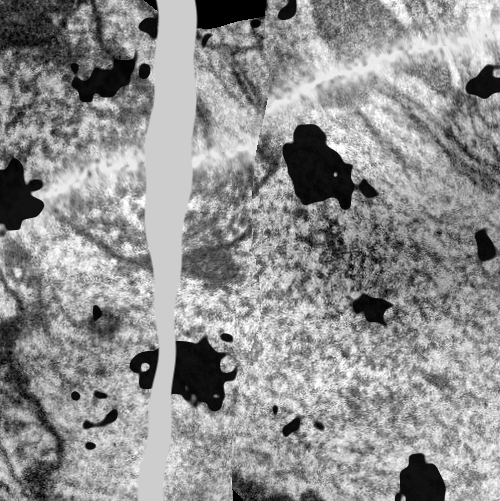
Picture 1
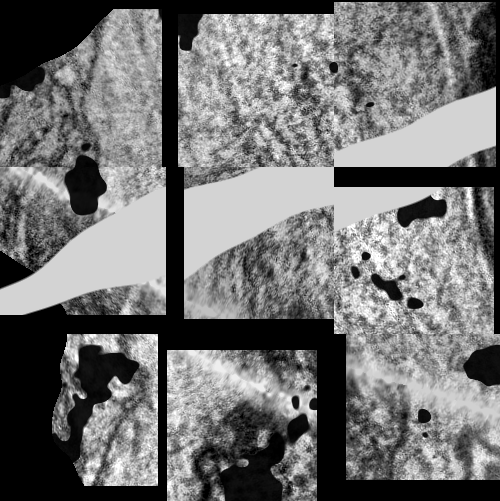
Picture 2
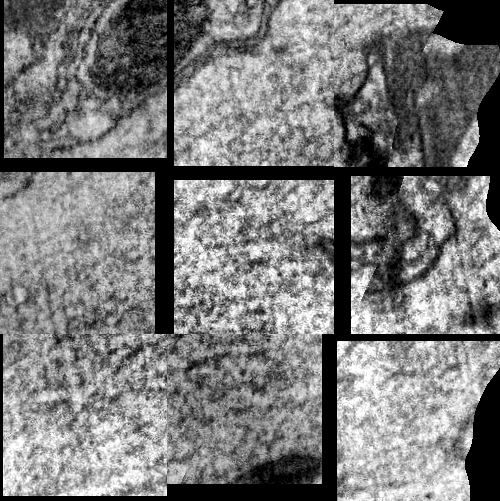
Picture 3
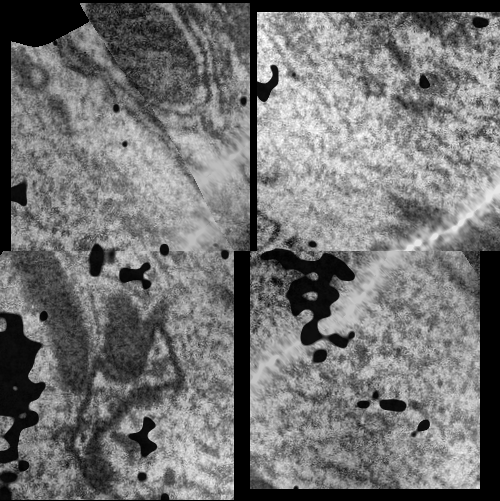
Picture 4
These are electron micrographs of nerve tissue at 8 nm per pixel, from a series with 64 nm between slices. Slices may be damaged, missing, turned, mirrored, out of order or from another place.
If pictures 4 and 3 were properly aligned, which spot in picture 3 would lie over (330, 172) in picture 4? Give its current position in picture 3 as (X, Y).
(423, 443)

